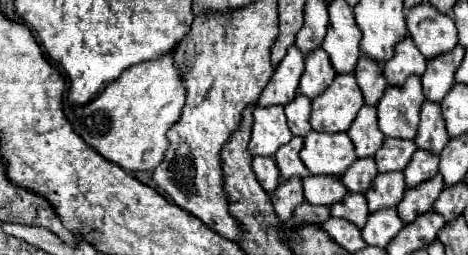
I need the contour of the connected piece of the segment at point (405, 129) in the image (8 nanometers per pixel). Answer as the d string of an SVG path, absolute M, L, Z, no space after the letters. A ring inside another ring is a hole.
M408 76L404 88L388 86L378 102L378 126L382 134L412 140L418 130L420 106L424 100L418 76Z

